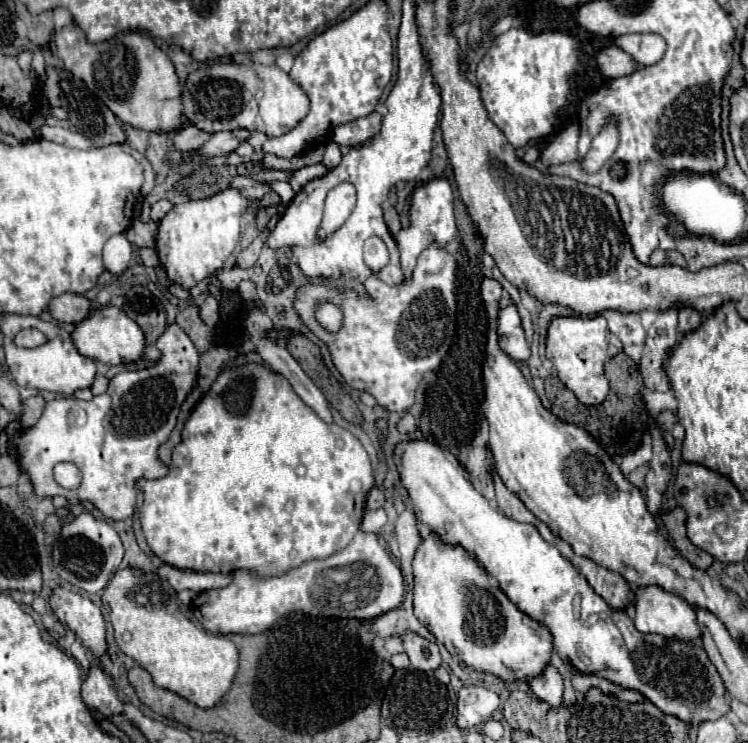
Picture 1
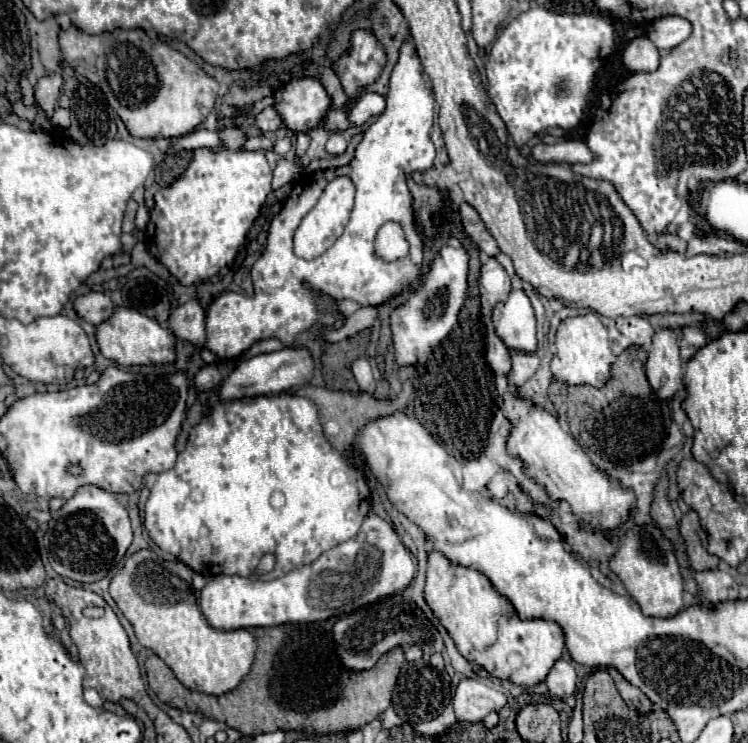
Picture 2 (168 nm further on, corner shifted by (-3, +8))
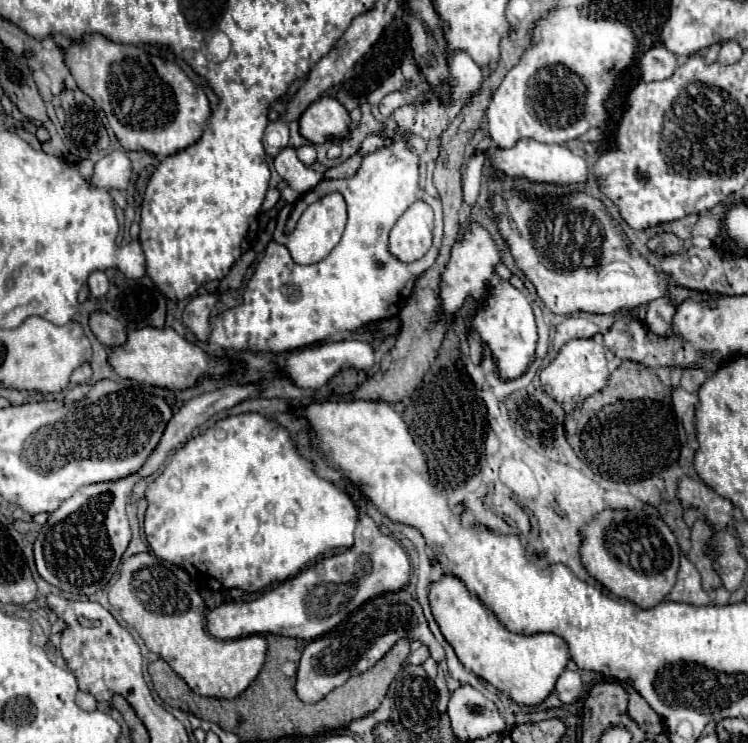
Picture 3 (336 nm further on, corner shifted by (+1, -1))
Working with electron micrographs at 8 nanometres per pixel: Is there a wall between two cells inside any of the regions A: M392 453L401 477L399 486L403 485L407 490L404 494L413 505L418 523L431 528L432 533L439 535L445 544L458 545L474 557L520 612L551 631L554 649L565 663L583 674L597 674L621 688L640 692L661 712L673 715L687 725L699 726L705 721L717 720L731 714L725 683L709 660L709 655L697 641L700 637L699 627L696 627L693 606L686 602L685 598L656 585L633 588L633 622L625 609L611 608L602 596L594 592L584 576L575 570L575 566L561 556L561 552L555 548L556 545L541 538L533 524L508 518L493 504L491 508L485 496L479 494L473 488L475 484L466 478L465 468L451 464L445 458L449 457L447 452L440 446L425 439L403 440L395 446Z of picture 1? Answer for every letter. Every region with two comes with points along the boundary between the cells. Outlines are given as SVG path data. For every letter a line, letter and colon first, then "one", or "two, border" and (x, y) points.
A: two, border (634, 622), (634, 626), (641, 632), (656, 632), (666, 637), (696, 641)

